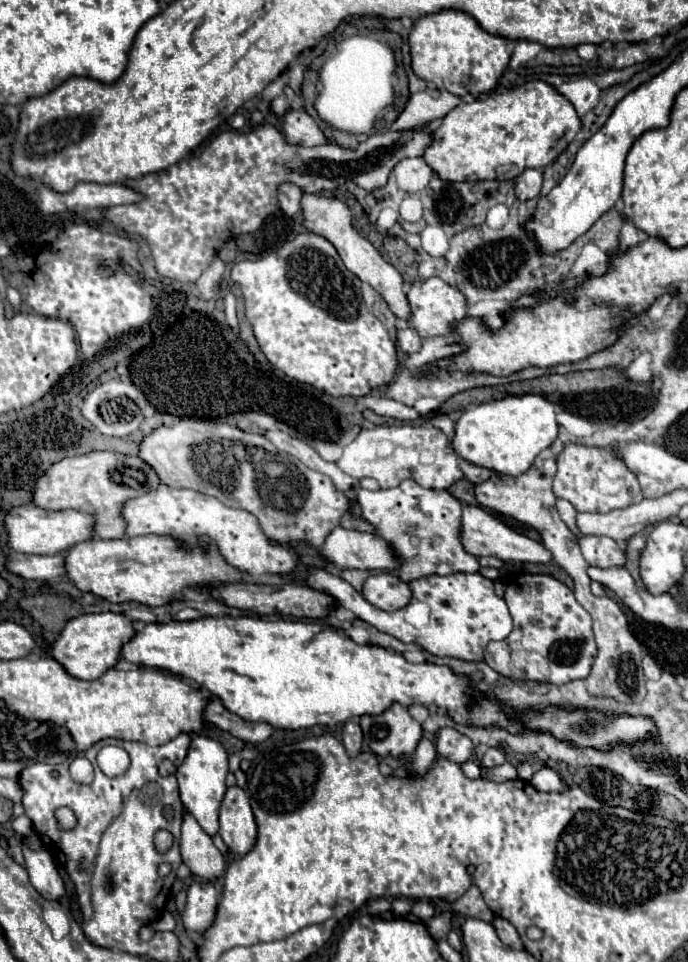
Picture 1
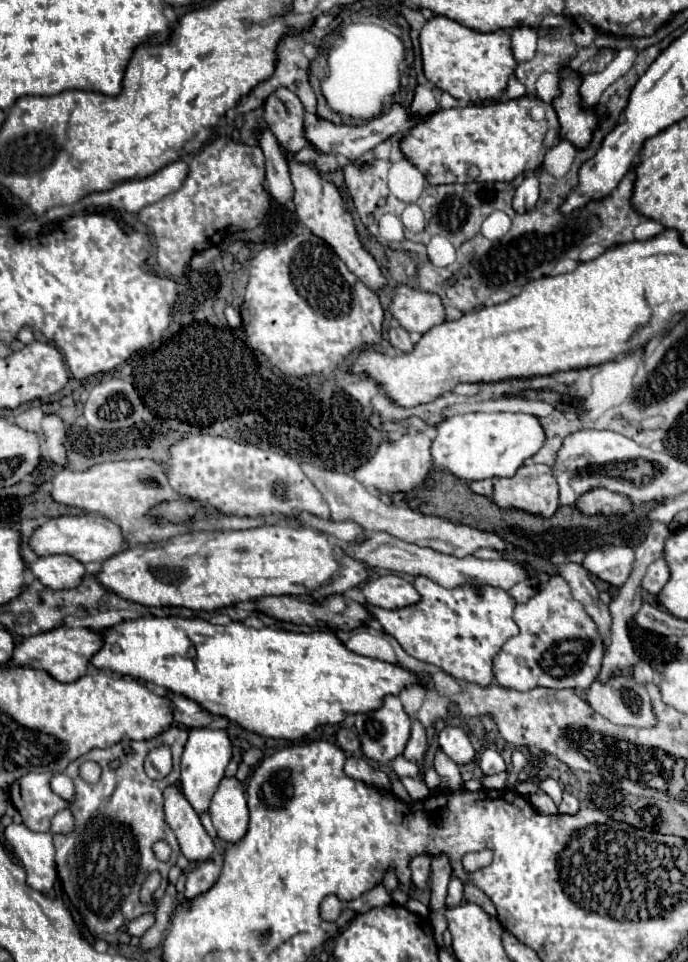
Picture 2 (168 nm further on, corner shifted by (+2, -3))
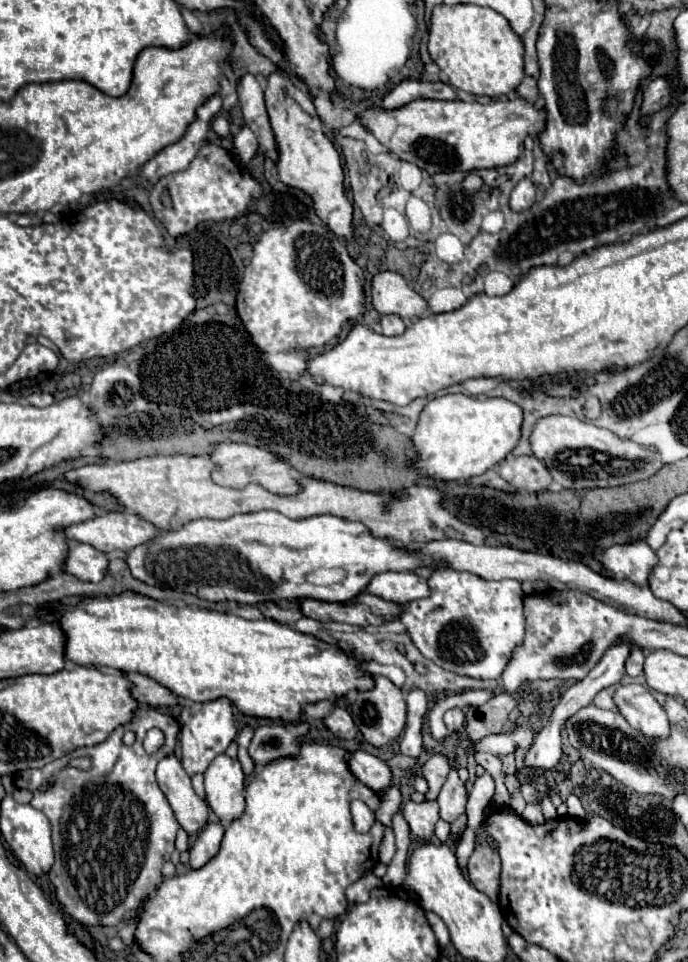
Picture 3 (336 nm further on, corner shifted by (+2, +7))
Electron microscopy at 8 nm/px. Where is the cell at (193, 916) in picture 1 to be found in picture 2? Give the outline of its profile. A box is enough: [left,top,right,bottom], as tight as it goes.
[185,860,219,898]

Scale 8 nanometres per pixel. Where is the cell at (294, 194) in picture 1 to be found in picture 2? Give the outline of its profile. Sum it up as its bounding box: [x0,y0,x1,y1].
[257,130,293,204]

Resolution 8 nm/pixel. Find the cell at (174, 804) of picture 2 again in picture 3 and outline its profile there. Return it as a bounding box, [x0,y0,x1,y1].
[157,756,209,836]

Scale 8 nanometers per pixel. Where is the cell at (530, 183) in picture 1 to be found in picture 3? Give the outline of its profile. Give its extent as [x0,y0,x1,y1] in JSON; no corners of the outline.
[509,178,535,212]

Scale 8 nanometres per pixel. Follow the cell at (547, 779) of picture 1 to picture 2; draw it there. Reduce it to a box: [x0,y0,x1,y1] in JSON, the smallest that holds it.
[531,794,557,814]

